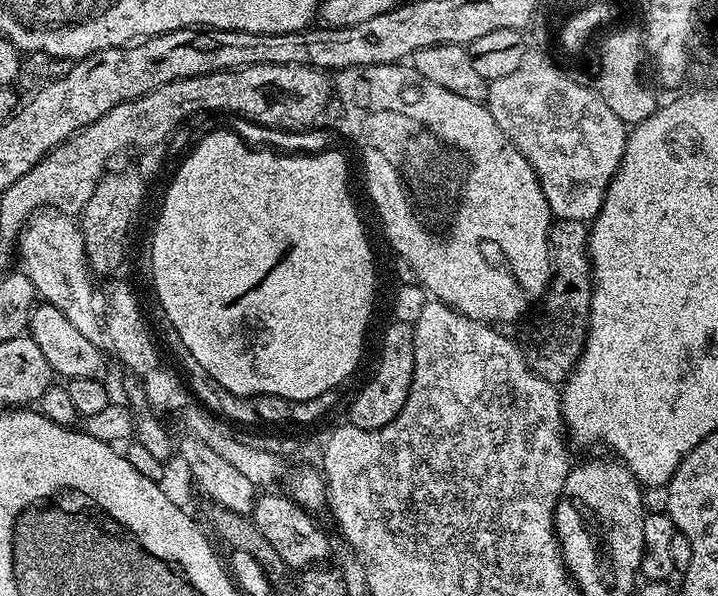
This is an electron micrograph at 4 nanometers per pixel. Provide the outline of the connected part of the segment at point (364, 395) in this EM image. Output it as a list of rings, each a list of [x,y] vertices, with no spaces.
[[[392,322],[380,340],[380,361],[376,364],[376,373],[368,380],[368,385],[357,394],[348,408],[347,423],[353,428],[378,430],[394,418],[406,406],[410,386],[414,378],[414,334],[411,324]]]

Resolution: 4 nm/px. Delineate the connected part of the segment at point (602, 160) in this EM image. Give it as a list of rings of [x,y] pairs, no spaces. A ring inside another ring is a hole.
[[[525,51],[512,73],[491,81],[486,106],[502,134],[536,171],[553,217],[591,222],[604,205],[606,190],[622,162],[628,132],[598,93],[570,82],[551,56],[540,52]]]

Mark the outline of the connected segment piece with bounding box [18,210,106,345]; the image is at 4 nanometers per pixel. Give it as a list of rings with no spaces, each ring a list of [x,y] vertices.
[[[41,210],[29,221],[28,227],[20,235],[18,241],[18,256],[20,252],[20,264],[24,275],[30,278],[30,282],[36,287],[37,297],[43,303],[50,304],[62,310],[66,318],[82,334],[82,338],[90,338],[90,342],[103,345],[106,340],[106,324],[96,310],[96,296],[92,293],[93,273],[89,269],[86,250],[83,244],[81,225],[71,216],[55,210]]]

